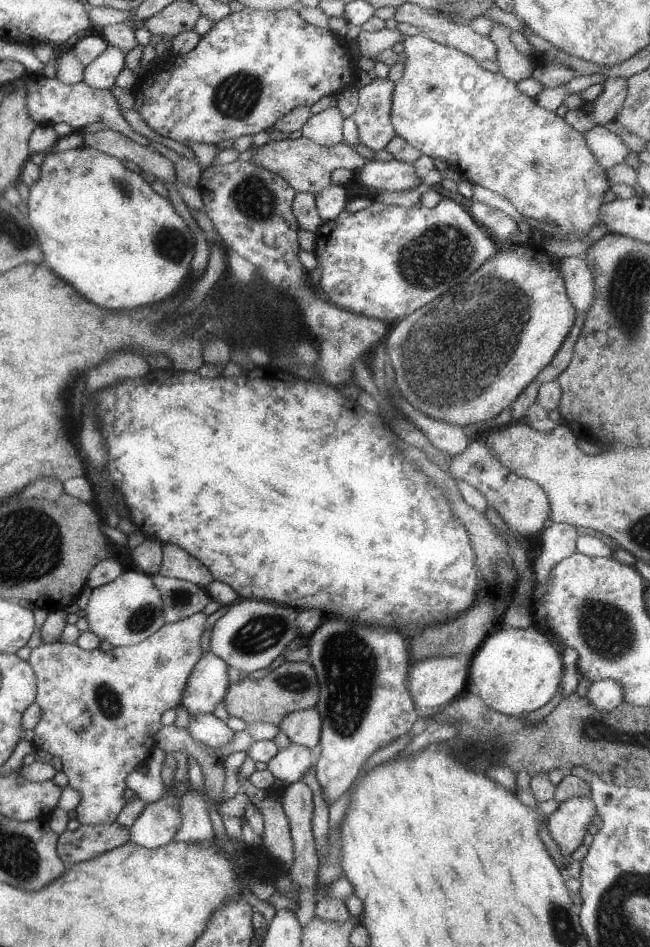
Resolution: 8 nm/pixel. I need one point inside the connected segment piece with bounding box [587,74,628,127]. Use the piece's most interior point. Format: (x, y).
(615, 91)

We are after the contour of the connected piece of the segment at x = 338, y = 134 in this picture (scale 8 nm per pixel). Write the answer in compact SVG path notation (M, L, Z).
M338 107L324 109L312 115L306 124L301 128L302 137L312 140L320 146L336 146L344 142L343 122L345 116L338 110Z

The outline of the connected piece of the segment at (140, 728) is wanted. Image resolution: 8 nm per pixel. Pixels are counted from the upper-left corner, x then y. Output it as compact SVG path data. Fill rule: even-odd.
M200 611L199 613L193 614L184 620L179 620L176 622L165 623L160 630L157 630L152 634L152 636L147 636L146 640L142 640L134 646L127 647L114 647L112 650L104 652L100 649L94 649L91 651L82 650L76 643L66 644L58 639L56 642L51 642L46 644L42 641L40 646L31 650L28 662L32 665L32 668L35 669L36 676L38 677L38 695L36 696L35 702L40 705L42 716L40 722L33 728L34 729L34 738L31 741L34 744L35 750L44 750L52 756L58 756L60 758L63 767L62 771L68 777L69 785L78 790L82 794L82 800L80 804L75 808L77 816L76 819L80 822L81 825L97 825L97 824L112 824L116 822L120 811L128 799L123 796L124 790L128 788L126 779L130 772L136 771L138 766L145 764L146 760L150 756L150 753L156 746L156 734L162 728L160 723L160 718L166 710L170 708L177 708L181 704L182 694L184 694L184 689L186 688L186 683L188 682L188 677L192 672L192 669L196 666L196 662L200 660L200 657L203 655L203 652L200 648L200 638L202 638L202 633L204 632L204 626L206 626L207 615L204 612ZM72 702L82 702L84 710L90 712L92 716L92 722L88 728L76 732L68 726L68 722L64 722L64 710L66 706L70 706Z

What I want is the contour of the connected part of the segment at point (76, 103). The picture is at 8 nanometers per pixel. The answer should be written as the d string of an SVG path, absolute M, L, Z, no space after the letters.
M25 75L22 86L27 89L28 112L39 124L55 125L58 122L67 122L75 132L81 132L89 124L99 123L102 127L116 130L141 146L150 146L150 140L135 132L124 119L118 101L110 89L92 88L84 81L73 85L62 84L56 77L48 78L44 75Z

